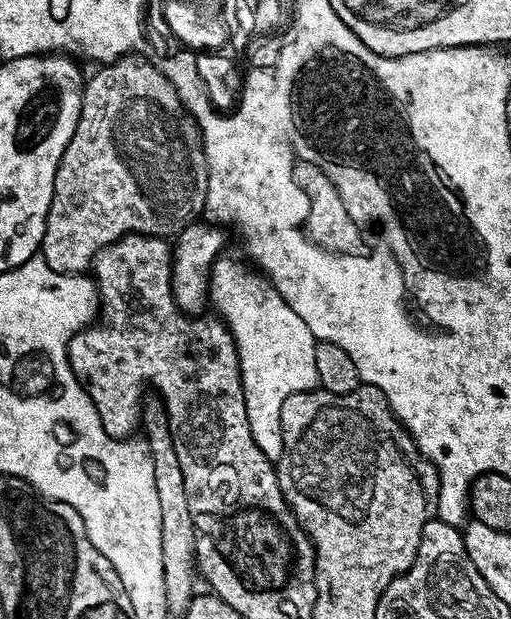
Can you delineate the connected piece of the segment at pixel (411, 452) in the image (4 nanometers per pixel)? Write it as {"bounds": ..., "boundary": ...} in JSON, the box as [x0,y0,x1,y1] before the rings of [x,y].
{"bounds":[278,385,438,588],"boundary":[[[369,385],[360,386],[347,395],[328,393],[321,389],[294,393],[288,397],[288,401],[284,401],[280,409],[280,425],[284,437],[282,452],[286,454],[286,479],[278,480],[280,489],[286,487],[284,497],[290,495],[286,504],[291,509],[298,507],[294,515],[306,536],[310,538],[310,544],[314,546],[314,580],[328,588],[387,587],[397,575],[402,575],[414,564],[414,558],[420,549],[424,525],[429,519],[435,518],[438,509],[438,470],[418,452],[414,439],[394,416],[394,410],[391,409],[384,393]]]}

